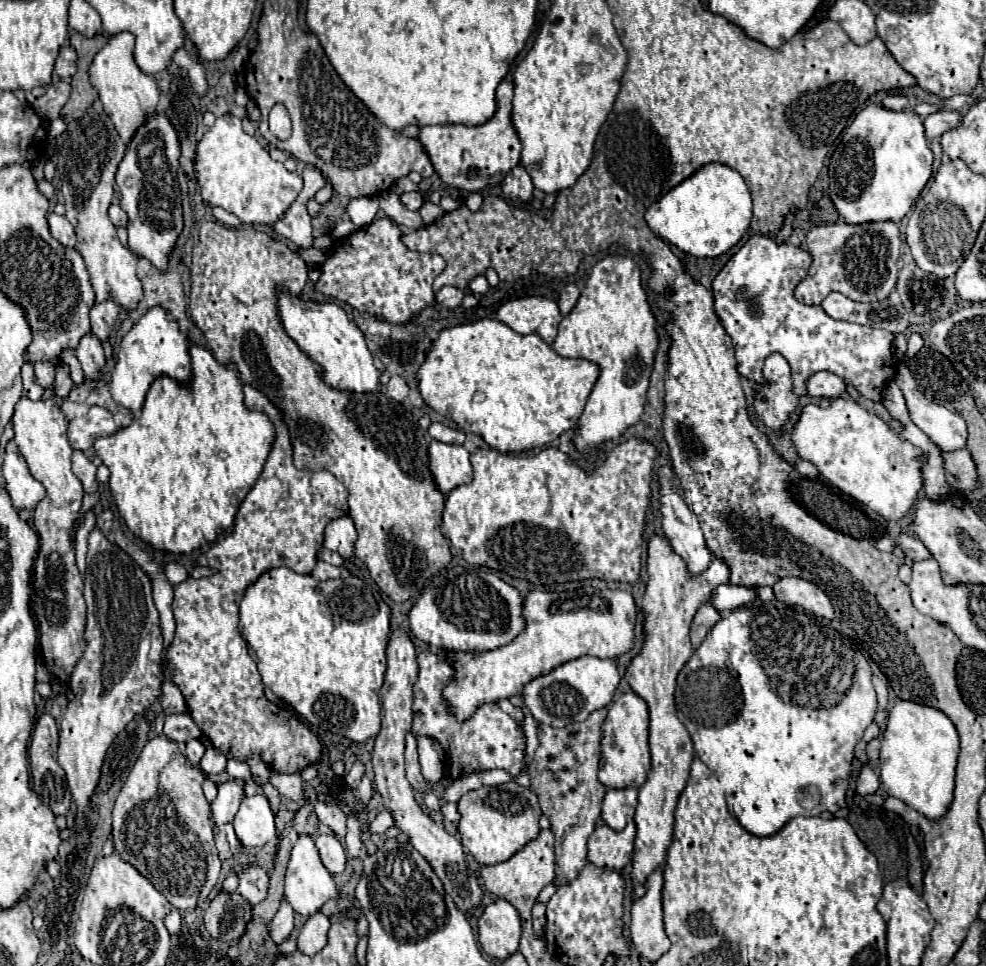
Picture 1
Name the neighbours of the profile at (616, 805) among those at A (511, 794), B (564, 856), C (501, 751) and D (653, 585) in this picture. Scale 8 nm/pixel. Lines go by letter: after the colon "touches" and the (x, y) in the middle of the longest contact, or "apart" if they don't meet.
A: apart
B: touches (602, 802)
C: apart
D: touches (637, 804)

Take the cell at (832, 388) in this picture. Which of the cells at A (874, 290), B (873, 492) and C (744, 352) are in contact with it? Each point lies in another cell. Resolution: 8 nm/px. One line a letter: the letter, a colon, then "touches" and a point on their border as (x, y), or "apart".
A: apart
B: touches (838, 396)
C: touches (826, 371)

